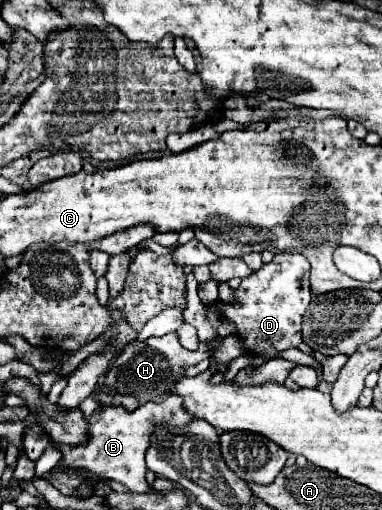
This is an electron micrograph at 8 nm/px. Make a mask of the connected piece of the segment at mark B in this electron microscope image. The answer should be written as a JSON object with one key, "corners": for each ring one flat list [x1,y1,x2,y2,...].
{"corners":[[168,396,164,402,146,402,136,412,126,412,122,406,112,408,104,406,90,416,90,440,82,446,60,446,64,458,60,460,60,468,76,468,86,470,94,478,106,478,122,482,132,492,148,492,146,484,146,462,144,454,150,444,150,436,158,424,170,426,186,426,190,422,190,414,182,408,182,400,178,396]]}

